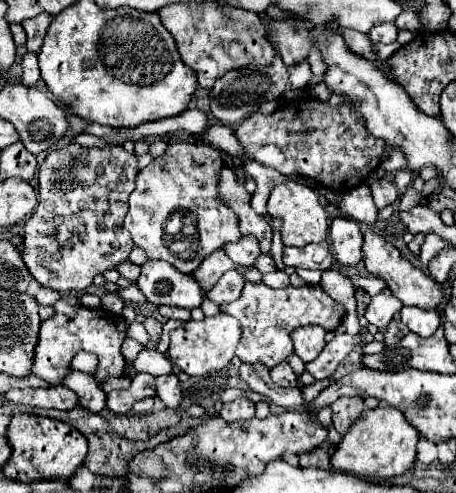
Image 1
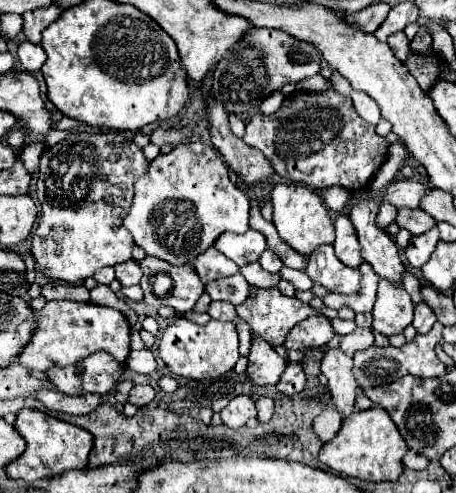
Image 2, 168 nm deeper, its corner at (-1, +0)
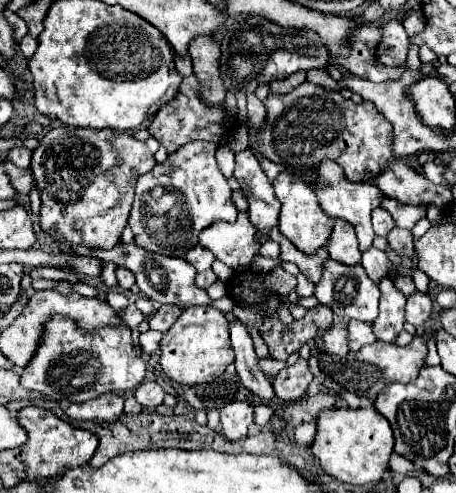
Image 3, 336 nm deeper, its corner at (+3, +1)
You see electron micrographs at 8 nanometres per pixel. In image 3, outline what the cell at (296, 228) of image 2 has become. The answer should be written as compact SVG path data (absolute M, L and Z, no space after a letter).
M281 171L275 181L275 195L281 201L281 215L279 215L279 231L303 253L313 255L319 247L323 247L333 231L333 219L321 213L319 201L315 199L315 193L311 191L309 183L291 171Z

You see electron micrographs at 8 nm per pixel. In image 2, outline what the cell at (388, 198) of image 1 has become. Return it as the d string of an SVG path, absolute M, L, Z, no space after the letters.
M379 206L379 214L377 214L377 224L381 228L385 228L387 224L391 224L397 216L397 208L395 206Z

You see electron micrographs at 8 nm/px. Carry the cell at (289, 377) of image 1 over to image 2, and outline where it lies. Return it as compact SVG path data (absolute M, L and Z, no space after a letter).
M287 362L285 372L281 374L281 378L277 382L277 390L283 392L283 394L293 396L293 394L301 392L303 386L305 386L305 372L299 368L299 364Z

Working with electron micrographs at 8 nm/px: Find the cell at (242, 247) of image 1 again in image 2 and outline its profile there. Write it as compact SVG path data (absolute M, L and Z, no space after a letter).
M249 230L249 232L239 234L239 236L229 234L229 232L219 236L219 240L215 242L215 248L219 252L223 252L227 258L231 258L241 268L249 262L257 262L267 246L265 246L263 234Z

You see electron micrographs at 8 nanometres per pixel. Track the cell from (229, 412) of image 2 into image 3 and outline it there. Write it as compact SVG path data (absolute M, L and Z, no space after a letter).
M233 401L219 409L221 415L221 435L229 441L239 441L247 437L247 429L253 423L253 407L245 401Z

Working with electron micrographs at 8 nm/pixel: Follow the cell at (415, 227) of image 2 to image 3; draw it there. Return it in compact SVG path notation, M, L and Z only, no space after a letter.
M383 199L381 207L385 211L391 213L391 217L395 219L395 225L401 229L413 229L413 225L425 215L423 207L415 207L415 205L401 205L395 199Z

